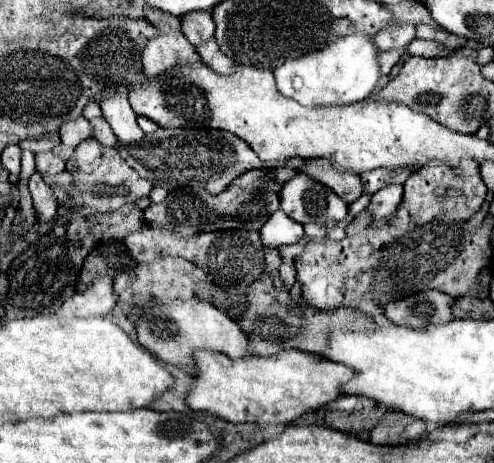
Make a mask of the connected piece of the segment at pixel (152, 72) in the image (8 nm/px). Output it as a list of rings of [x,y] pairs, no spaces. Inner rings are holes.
[[[159,32],[143,50],[143,72],[147,78],[157,78],[173,68],[191,66],[197,62],[203,60],[181,32]]]

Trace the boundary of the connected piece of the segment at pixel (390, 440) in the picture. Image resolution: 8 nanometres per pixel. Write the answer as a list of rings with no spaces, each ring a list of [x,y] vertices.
[[[387,410],[377,426],[371,430],[373,444],[405,444],[427,434],[427,422],[411,418],[397,410]]]

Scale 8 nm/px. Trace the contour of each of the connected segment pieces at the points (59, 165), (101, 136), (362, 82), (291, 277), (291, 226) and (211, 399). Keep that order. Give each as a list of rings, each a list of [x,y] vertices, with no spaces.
[[[53,152],[37,154],[37,172],[39,174],[59,174],[65,170],[65,162]]]
[[[93,118],[91,120],[95,132],[93,132],[93,138],[97,142],[101,142],[103,146],[111,146],[111,126],[103,120],[103,118]]]
[[[365,34],[339,38],[325,50],[287,60],[283,66],[275,68],[277,90],[303,106],[343,106],[361,102],[371,96],[377,80],[381,78],[377,52],[377,46],[371,38],[365,38]]]
[[[282,259],[282,265],[280,266],[279,272],[281,280],[285,282],[285,286],[291,288],[293,282],[296,282],[296,269],[294,262],[289,259]]]
[[[283,210],[271,214],[271,218],[261,228],[261,240],[265,246],[279,248],[283,244],[295,244],[303,238],[303,226],[293,222]]]
[[[285,350],[273,358],[249,356],[231,360],[221,352],[197,352],[197,374],[193,390],[187,394],[191,410],[205,410],[229,422],[253,422],[259,426],[291,424],[305,412],[319,410],[341,396],[341,386],[353,378],[349,366],[331,362],[313,352]]]

